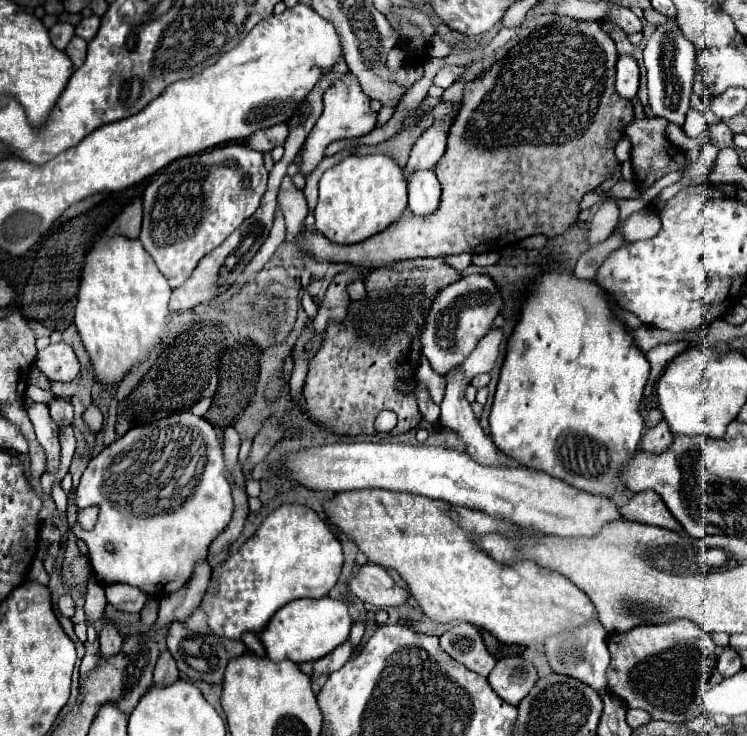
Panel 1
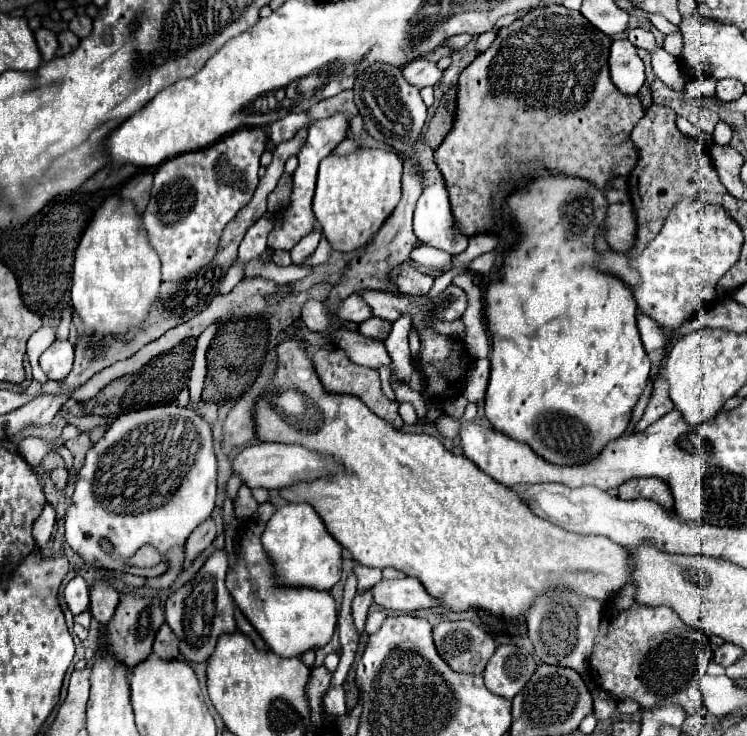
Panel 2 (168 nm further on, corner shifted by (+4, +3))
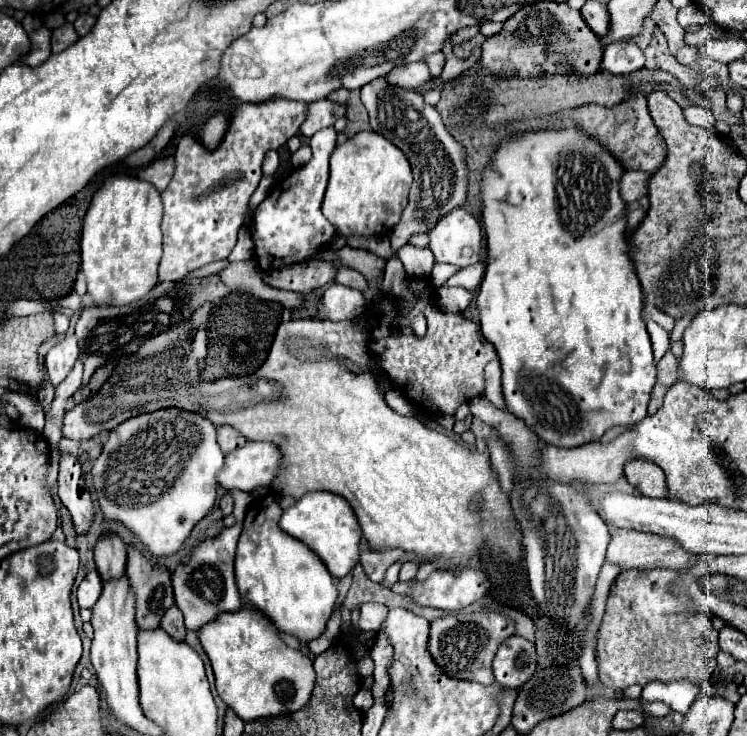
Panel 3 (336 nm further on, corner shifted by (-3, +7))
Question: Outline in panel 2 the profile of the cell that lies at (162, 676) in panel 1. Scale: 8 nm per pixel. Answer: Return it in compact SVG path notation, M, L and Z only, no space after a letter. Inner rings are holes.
M163 624L155 636L155 644L153 644L153 654L159 656L161 660L175 660L179 650L177 650L177 636L173 636L173 630Z

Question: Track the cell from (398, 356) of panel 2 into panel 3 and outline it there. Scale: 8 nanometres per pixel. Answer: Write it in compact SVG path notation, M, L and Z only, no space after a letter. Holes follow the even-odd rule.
M474 264L472 268L462 268L458 270L454 276L450 277L445 285L446 286L462 286L466 288L468 292L474 292L480 282L482 282L482 274L484 274L484 264Z

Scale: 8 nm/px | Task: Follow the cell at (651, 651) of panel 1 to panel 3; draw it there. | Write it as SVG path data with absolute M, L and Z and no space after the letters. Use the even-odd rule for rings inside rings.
M652 568L652 570L624 570L612 582L606 612L602 618L602 626L598 630L596 640L596 662L600 682L616 692L626 690L632 684L648 684L648 680L676 680L686 678L698 684L710 680L716 670L716 654L718 654L718 632L712 626L712 618L708 614L698 614L692 600L688 596L672 594L670 586L678 578L676 570Z

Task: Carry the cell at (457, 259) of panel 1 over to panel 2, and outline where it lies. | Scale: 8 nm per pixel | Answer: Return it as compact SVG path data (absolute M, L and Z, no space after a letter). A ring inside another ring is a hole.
M417 246L413 252L411 252L411 260L419 266L419 268L441 268L441 270L449 270L451 268L451 262L453 262L453 256L445 250L439 250L439 248L429 248L429 246Z

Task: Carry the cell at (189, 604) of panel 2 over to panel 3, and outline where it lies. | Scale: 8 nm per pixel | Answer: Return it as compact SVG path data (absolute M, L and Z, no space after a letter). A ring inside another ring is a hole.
M232 490L234 496L234 518L236 524L230 528L224 528L216 538L204 538L202 542L192 548L184 560L178 564L178 568L172 572L172 588L174 588L174 600L178 608L184 614L184 622L188 630L200 630L206 622L214 620L220 612L234 612L242 606L236 578L234 578L234 556L236 556L236 544L238 536L242 532L242 522L248 504L252 502L252 496L246 492Z

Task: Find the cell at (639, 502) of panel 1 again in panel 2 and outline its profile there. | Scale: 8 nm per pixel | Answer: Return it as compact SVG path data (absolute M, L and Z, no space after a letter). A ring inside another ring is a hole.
M637 478L629 480L619 488L621 500L635 500L635 498L647 498L657 504L661 504L667 512L673 510L673 496L665 482L657 478Z

